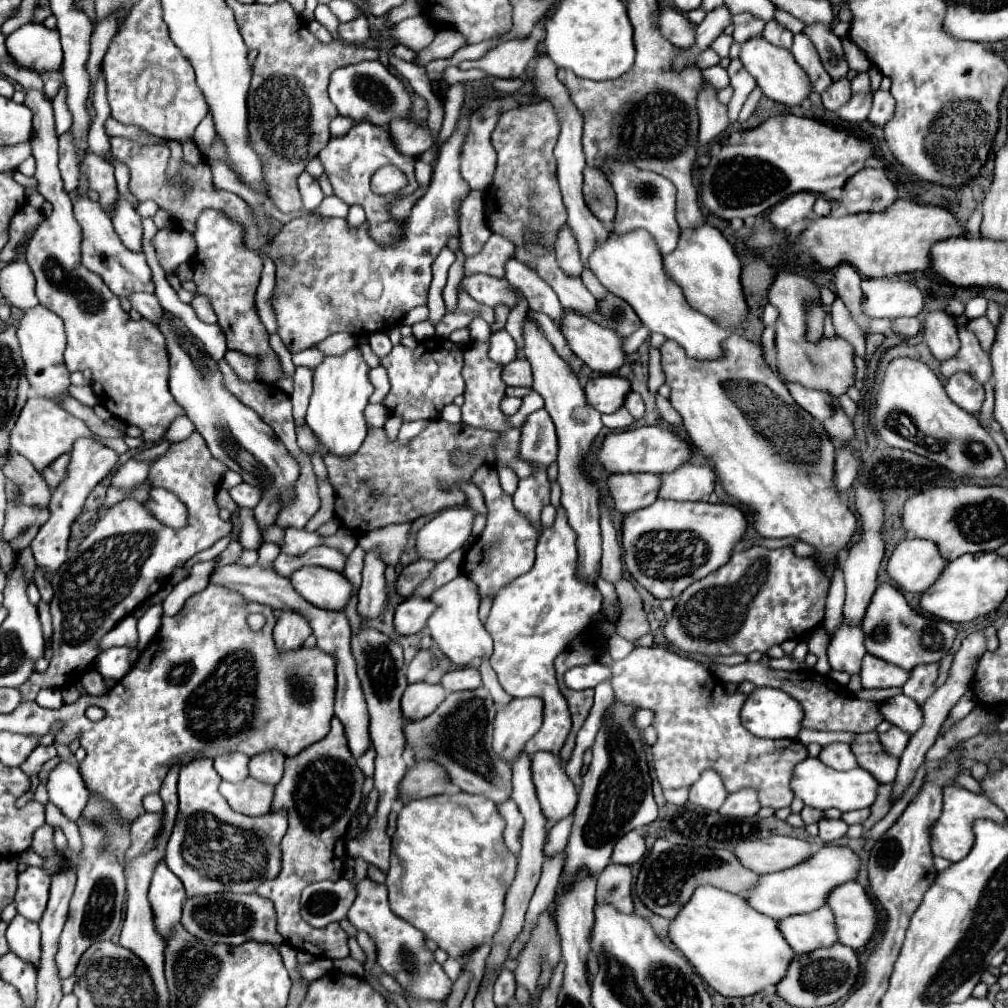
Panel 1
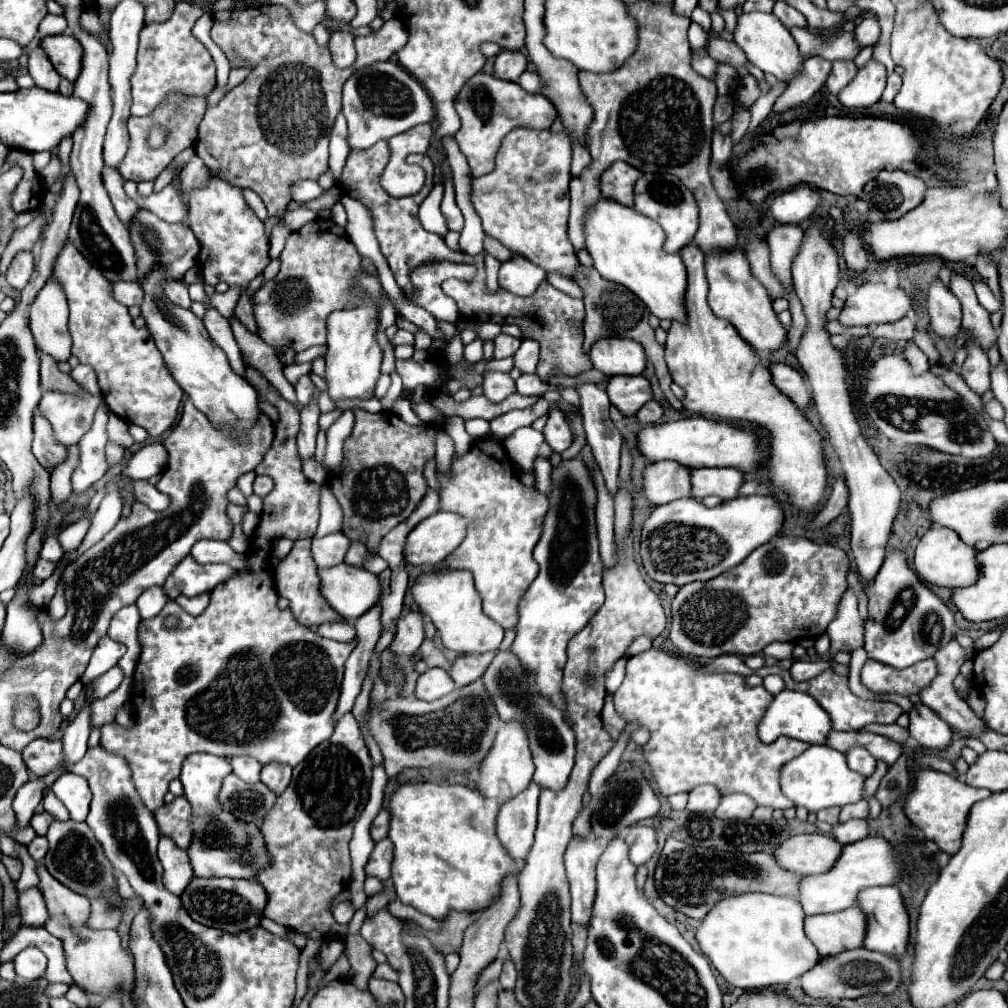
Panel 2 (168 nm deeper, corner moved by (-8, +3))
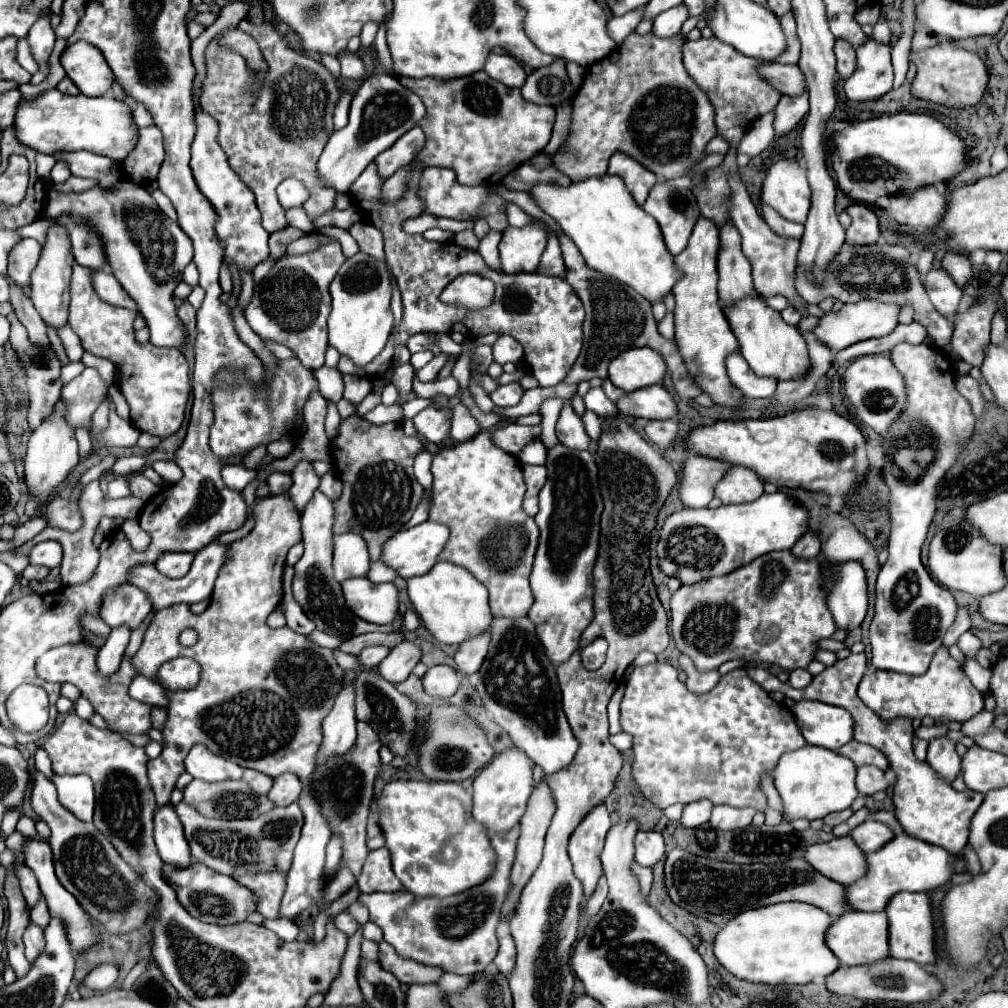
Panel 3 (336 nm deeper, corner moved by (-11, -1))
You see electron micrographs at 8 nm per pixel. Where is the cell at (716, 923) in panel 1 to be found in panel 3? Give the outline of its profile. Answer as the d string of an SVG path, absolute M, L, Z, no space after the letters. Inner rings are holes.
M776 903L734 917L714 941L714 955L736 977L752 983L802 985L828 977L840 967L838 957L826 947L824 935L832 925L826 911L808 903Z

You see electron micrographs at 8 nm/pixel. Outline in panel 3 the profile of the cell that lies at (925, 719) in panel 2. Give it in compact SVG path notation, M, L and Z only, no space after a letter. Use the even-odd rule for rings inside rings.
M946 737L930 741L926 761L936 771L936 775L946 783L952 783L960 773L960 755L956 753L956 745Z

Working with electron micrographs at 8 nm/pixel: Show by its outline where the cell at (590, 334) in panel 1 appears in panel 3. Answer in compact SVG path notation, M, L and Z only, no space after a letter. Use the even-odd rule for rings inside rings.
M642 347L614 357L608 367L608 379L624 393L632 393L642 387L662 383L666 371L662 355L650 347Z

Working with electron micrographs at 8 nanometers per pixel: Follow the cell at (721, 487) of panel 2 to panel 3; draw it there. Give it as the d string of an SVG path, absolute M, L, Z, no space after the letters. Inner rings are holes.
M732 467L716 487L716 497L724 505L730 503L750 503L764 493L764 481L758 479L756 471L746 467Z

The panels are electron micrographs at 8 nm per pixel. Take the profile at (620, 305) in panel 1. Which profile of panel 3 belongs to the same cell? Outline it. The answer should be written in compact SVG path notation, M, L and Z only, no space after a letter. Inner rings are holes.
M556 235L560 241L560 249L562 249L562 257L566 263L566 281L574 287L576 295L580 297L584 309L586 309L586 319L584 319L584 347L580 357L576 359L574 367L570 369L570 375L566 375L566 379L562 379L562 383L554 385L554 387L536 387L536 389L528 389L522 397L522 401L514 407L506 407L506 409L494 409L496 413L500 413L502 417L520 417L520 415L530 415L530 413L538 413L540 405L544 399L548 397L560 397L560 399L570 399L576 393L576 387L580 381L584 379L594 379L594 377L608 377L608 361L614 359L614 355L620 355L622 351L634 349L634 347L652 347L658 353L662 353L666 365L668 365L668 373L672 375L674 387L678 397L682 399L694 399L702 393L702 389L694 383L690 371L686 371L684 359L676 347L674 339L664 339L658 329L656 329L656 319L652 315L652 307L650 301L646 301L640 293L636 293L632 287L606 277L594 269L590 269L586 265L586 261L582 259L578 247L574 245L572 239L568 239L566 235Z

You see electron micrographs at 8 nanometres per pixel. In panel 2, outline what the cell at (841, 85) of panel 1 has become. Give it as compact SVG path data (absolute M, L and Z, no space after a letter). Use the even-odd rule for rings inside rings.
M835 61L833 63L833 69L831 69L831 75L827 79L827 89L829 93L837 95L843 87L847 87L847 83L851 83L851 79L857 75L857 67L855 63L839 63Z

